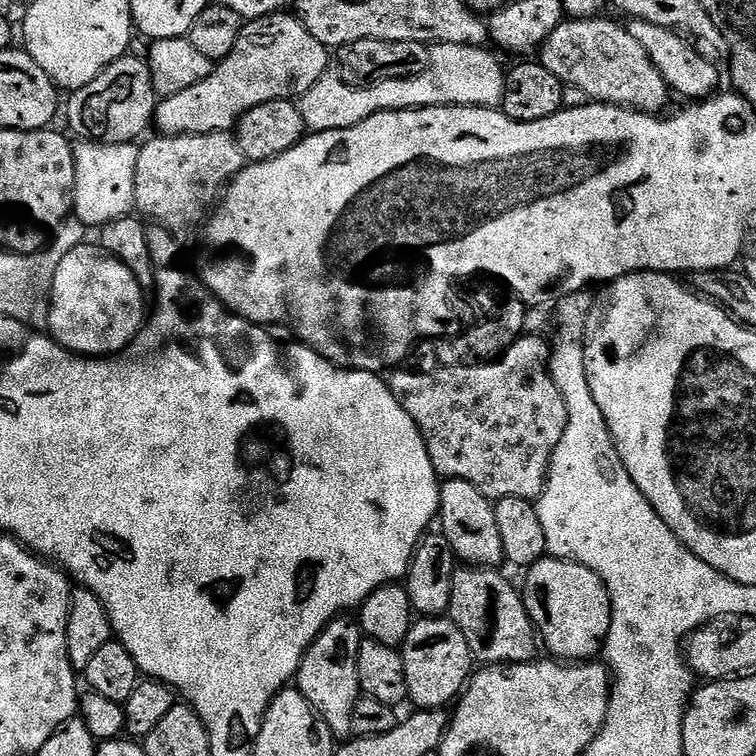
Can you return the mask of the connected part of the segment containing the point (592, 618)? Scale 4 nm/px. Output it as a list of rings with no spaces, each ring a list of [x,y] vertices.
[[[545,555],[532,568],[527,569],[522,584],[524,605],[530,614],[537,637],[549,648],[551,655],[560,662],[588,662],[601,655],[604,639],[612,625],[612,603],[608,588],[594,570],[573,560],[560,560],[556,556]]]

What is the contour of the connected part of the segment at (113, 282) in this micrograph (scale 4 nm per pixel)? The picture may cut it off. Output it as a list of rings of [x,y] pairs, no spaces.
[[[85,242],[74,250],[70,250],[70,254],[66,254],[66,258],[62,258],[62,266],[58,266],[58,274],[54,274],[54,282],[52,283],[52,302],[48,309],[48,328],[56,343],[62,345],[63,348],[67,348],[70,352],[89,358],[111,358],[117,352],[124,351],[131,344],[133,338],[140,333],[140,329],[146,320],[146,308],[144,312],[144,296],[146,296],[146,292],[145,289],[141,288],[140,283],[136,281],[134,273],[126,265],[115,260],[113,256],[108,255],[107,252],[99,247],[93,246],[91,248],[90,244]]]

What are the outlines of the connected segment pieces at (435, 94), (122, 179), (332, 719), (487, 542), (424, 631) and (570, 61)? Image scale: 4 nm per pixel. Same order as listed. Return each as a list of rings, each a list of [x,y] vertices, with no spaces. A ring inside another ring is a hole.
[[[434,44],[428,49],[428,65],[426,70],[422,70],[422,74],[418,74],[414,78],[402,78],[401,80],[391,80],[390,82],[378,82],[374,86],[366,86],[365,88],[355,88],[354,86],[346,86],[346,82],[342,82],[342,78],[335,74],[326,74],[322,78],[318,78],[318,82],[314,82],[314,86],[310,86],[310,90],[306,90],[304,96],[299,97],[300,113],[302,114],[302,122],[305,129],[309,133],[325,132],[326,130],[346,130],[350,126],[358,126],[358,122],[366,122],[366,118],[370,118],[379,112],[397,112],[403,108],[443,108],[445,106],[459,106],[461,108],[495,108],[499,109],[504,102],[504,78],[505,69],[500,69],[500,64],[494,57],[488,53],[487,47],[475,48],[474,46],[458,46],[457,44]]]
[[[80,140],[72,153],[76,163],[74,212],[85,229],[99,230],[118,218],[133,215],[136,207],[134,174],[138,170],[140,148],[135,143],[97,144],[94,140]]]
[[[337,618],[329,622],[308,650],[294,677],[295,687],[310,702],[317,716],[332,732],[333,737],[348,738],[353,735],[356,704],[361,698],[358,682],[358,650],[362,633],[359,623],[352,618]]]
[[[445,479],[440,485],[440,510],[438,528],[450,542],[457,561],[473,568],[499,569],[505,563],[502,550],[502,534],[498,530],[498,518],[493,501],[482,494],[470,482]]]
[[[448,618],[417,619],[406,634],[402,645],[402,655],[406,666],[408,700],[411,703],[416,703],[415,707],[420,710],[447,709],[449,707],[447,704],[450,703],[449,705],[451,705],[463,693],[474,672],[474,661],[470,646],[466,646],[466,638],[462,638],[462,630],[458,630],[458,626]]]
[[[568,18],[563,24],[546,38],[546,42],[538,50],[538,60],[554,74],[569,89],[577,88],[585,92],[587,99],[602,104],[613,104],[616,107],[628,107],[633,111],[651,112],[653,114],[665,111],[670,97],[668,83],[661,76],[661,72],[654,66],[641,43],[628,33],[625,25],[615,24],[605,18]]]

